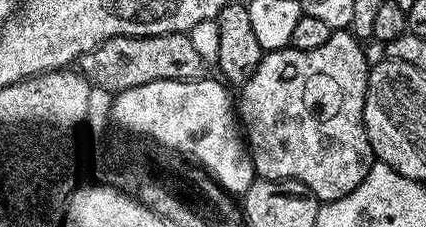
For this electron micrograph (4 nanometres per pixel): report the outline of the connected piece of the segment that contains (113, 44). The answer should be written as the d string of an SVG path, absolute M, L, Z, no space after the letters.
M166 33L152 37L114 37L101 43L81 59L81 69L96 86L110 91L150 87L154 81L194 81L204 76L203 56L185 33Z

